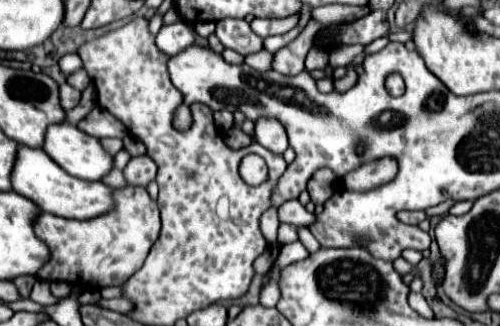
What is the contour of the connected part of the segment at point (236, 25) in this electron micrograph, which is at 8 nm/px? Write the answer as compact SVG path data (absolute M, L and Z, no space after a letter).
M223 19L217 23L215 35L223 43L223 47L233 49L241 55L249 55L253 51L263 49L263 39L255 35L247 21L243 19Z

